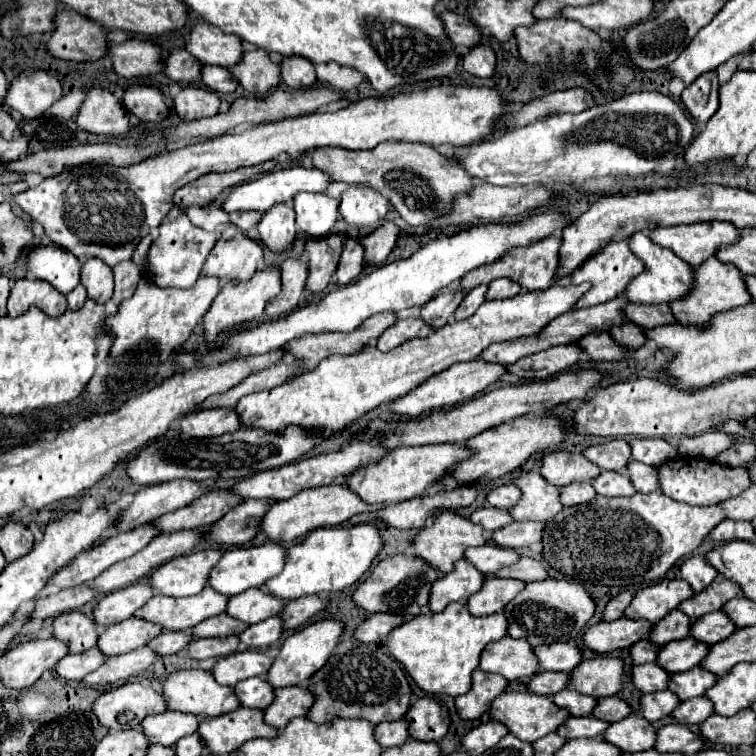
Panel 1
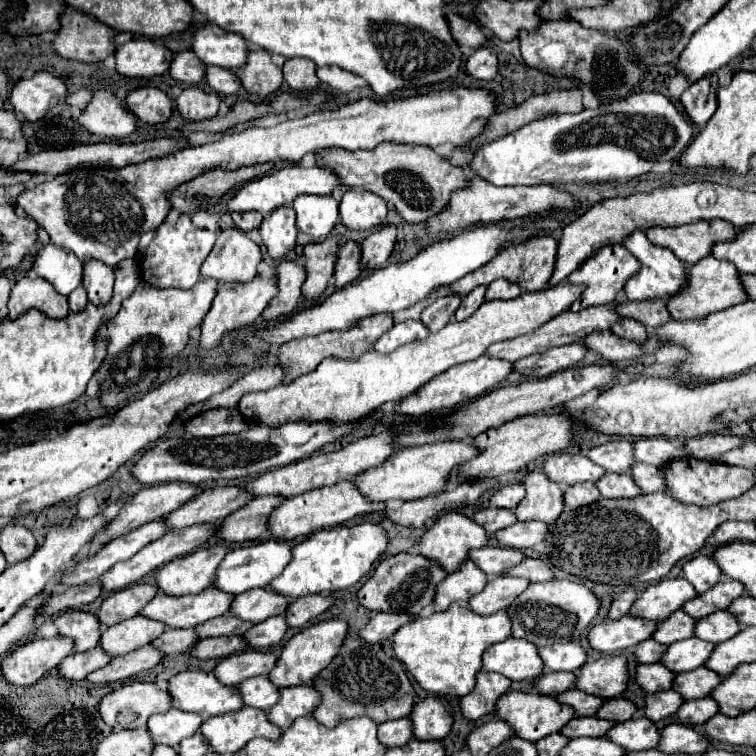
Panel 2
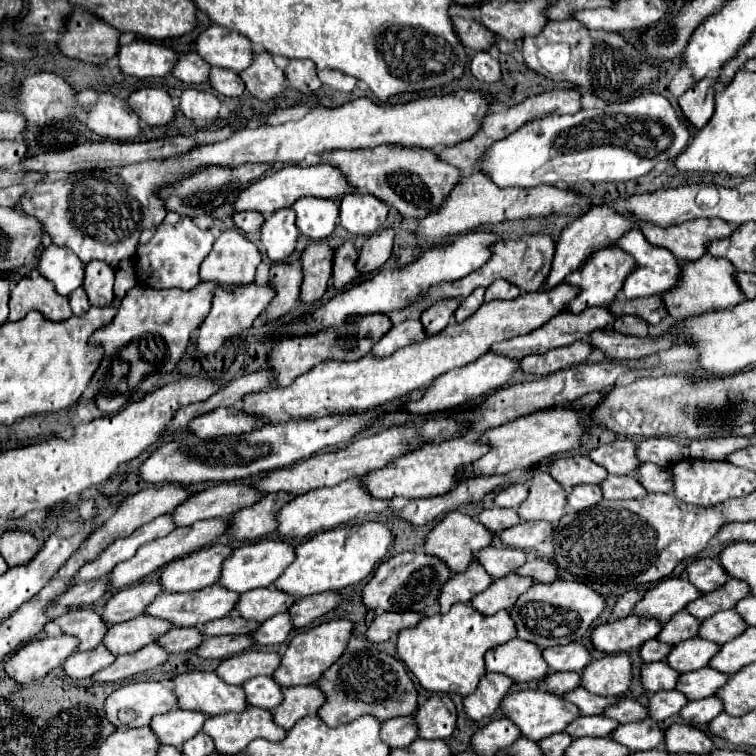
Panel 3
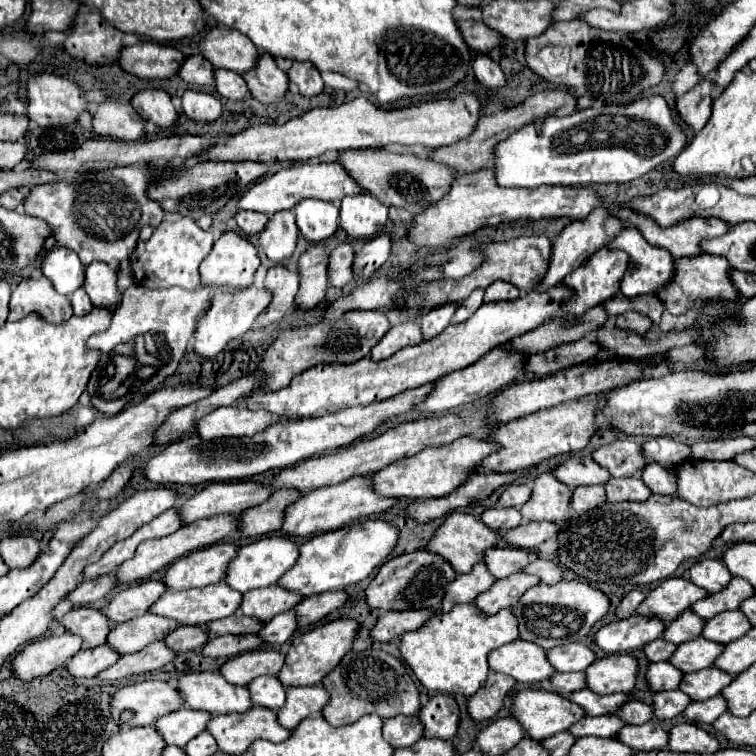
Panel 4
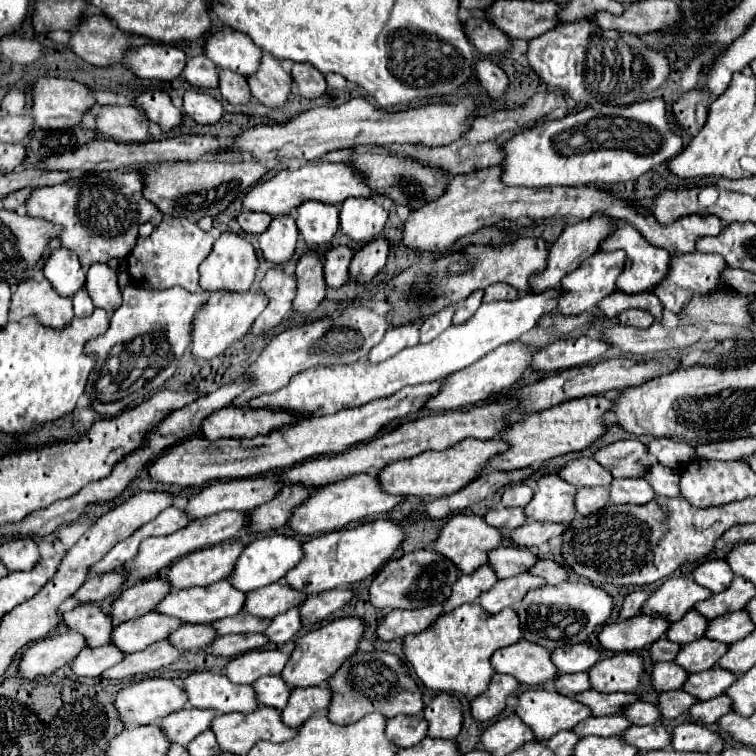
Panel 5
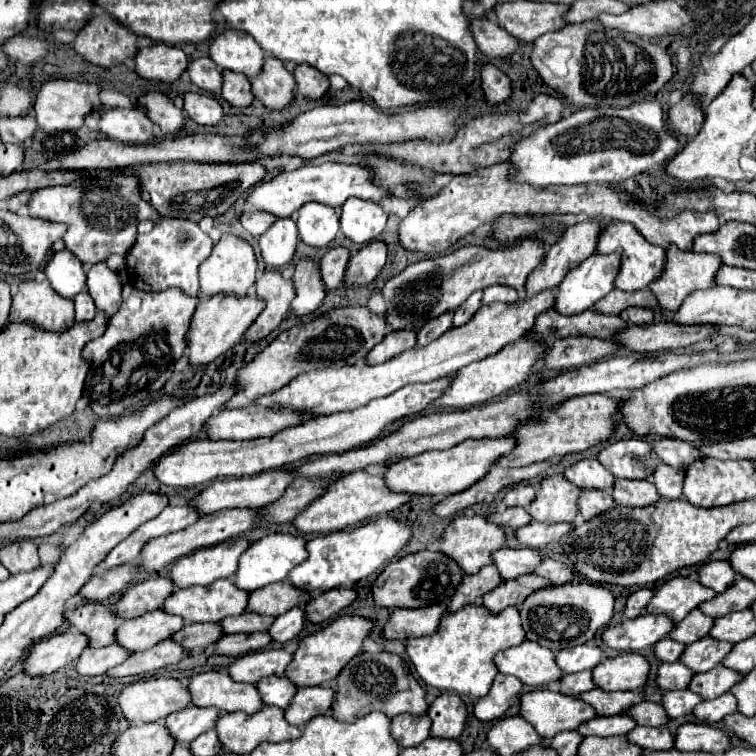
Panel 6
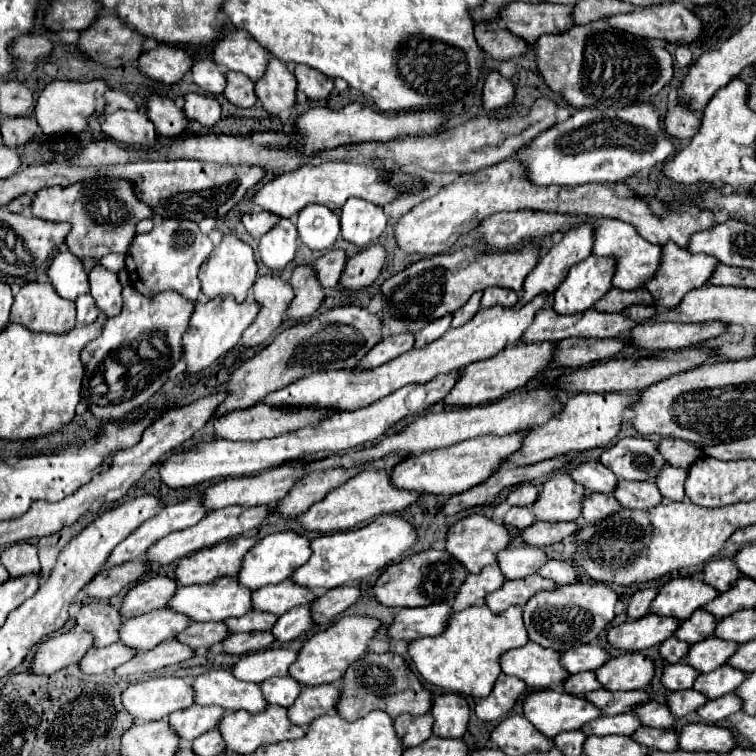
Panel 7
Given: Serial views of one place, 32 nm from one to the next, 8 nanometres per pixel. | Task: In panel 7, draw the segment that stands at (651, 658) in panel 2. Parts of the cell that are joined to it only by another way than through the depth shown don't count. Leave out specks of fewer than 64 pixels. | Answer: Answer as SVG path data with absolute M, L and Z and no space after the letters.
M668 638L668 640L664 640L664 642L658 646L660 656L662 656L666 662L670 662L670 664L680 662L682 656L686 656L686 650L688 650L688 644L686 644L686 642L680 642L680 640L676 640L676 638Z

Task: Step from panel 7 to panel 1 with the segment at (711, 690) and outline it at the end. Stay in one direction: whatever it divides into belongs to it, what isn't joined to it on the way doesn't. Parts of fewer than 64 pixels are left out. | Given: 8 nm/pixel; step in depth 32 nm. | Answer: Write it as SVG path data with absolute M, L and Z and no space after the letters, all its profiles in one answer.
M690 668L686 672L670 674L668 690L674 692L680 700L688 700L692 696L702 696L712 684L716 682L716 676L710 672L704 672L702 668Z

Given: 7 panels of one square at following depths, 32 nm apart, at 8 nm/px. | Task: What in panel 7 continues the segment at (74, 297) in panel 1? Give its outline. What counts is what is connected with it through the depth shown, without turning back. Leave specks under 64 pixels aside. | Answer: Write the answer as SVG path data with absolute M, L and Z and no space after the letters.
M82 294L82 296L76 298L76 312L78 312L76 314L78 324L90 324L100 314L100 310L96 308L96 304L94 304L94 300L92 300L90 294Z

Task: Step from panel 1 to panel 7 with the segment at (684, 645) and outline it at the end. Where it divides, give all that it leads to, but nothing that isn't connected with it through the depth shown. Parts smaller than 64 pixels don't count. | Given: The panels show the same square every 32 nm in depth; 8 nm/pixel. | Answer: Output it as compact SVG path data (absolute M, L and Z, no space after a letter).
M710 636L710 638L700 640L690 646L684 656L684 662L690 664L692 668L696 668L698 672L712 672L714 668L726 664L728 656L732 656L736 646L738 644L724 642L720 638Z

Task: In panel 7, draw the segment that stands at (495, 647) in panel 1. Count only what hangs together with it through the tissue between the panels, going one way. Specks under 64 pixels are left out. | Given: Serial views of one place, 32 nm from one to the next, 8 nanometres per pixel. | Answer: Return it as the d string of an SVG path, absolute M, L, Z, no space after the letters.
M528 642L520 648L512 648L500 656L500 668L504 674L516 676L530 688L548 688L564 682L568 676L560 668L558 652L542 648L536 642Z

